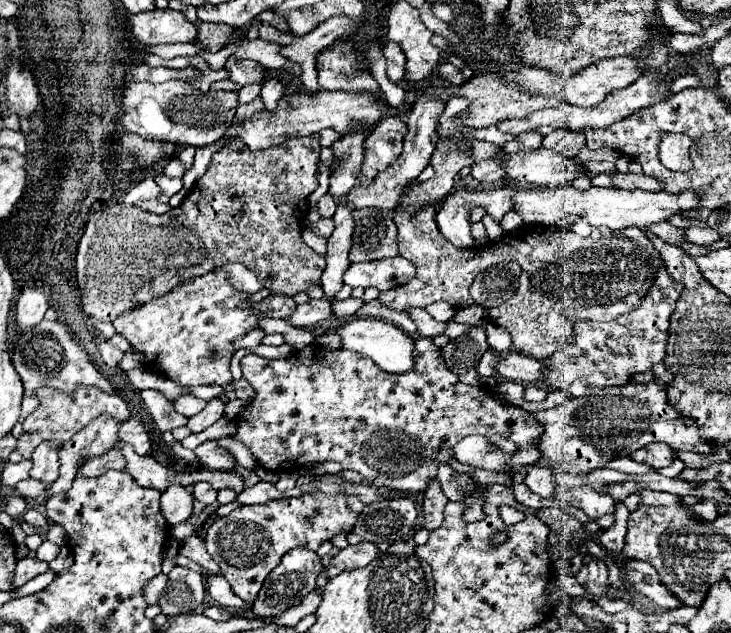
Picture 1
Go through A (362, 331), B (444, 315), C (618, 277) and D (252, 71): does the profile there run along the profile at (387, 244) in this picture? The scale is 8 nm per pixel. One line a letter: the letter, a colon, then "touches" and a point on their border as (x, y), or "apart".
A: apart
B: apart
C: touches (396, 232)
D: apart

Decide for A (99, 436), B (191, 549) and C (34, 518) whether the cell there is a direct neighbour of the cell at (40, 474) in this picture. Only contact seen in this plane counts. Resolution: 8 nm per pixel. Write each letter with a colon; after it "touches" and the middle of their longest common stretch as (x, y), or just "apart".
A: touches (58, 469)
B: apart
C: apart

